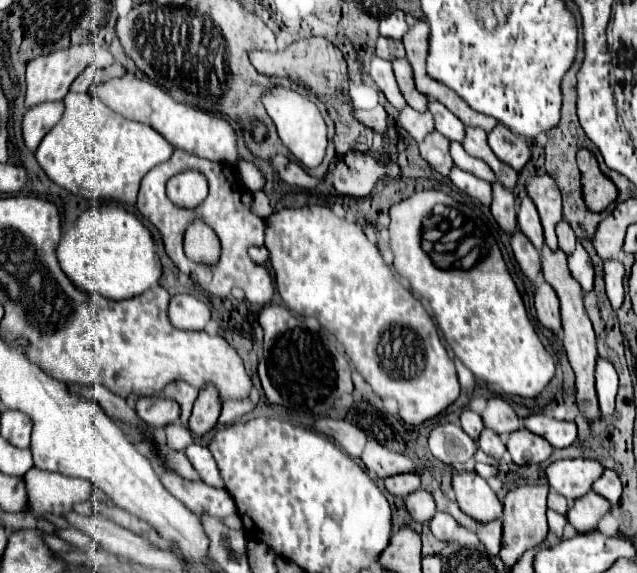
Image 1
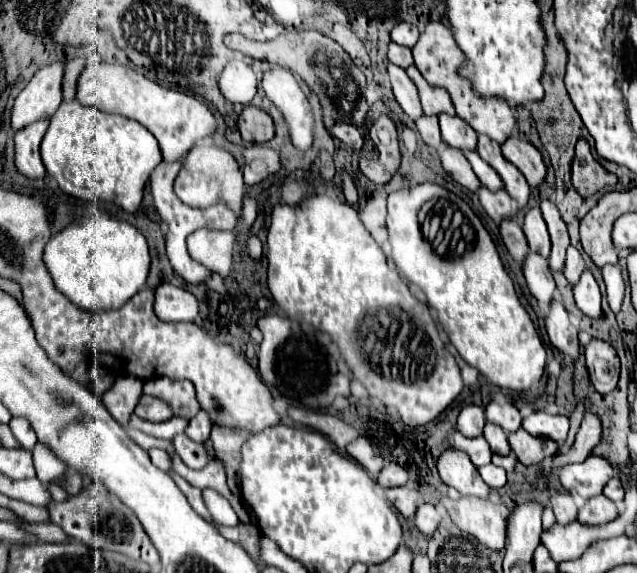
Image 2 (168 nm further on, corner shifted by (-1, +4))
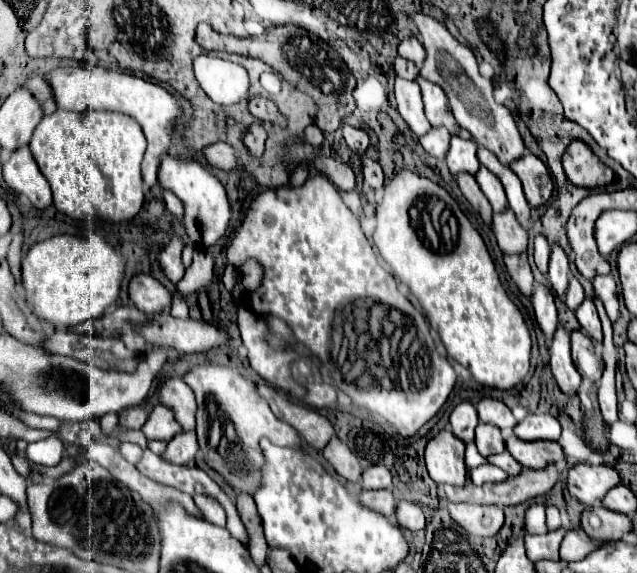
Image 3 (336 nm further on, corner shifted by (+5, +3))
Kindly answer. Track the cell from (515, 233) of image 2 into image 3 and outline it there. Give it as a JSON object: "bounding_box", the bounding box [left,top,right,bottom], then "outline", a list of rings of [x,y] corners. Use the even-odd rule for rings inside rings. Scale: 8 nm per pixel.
{"bounding_box":[505,255,533,297],"outline":[[[507,255],[505,265],[507,265],[507,273],[511,275],[511,279],[519,287],[519,291],[525,297],[531,297],[533,275],[531,275],[531,269],[529,269],[529,263],[527,263],[527,255]]]}

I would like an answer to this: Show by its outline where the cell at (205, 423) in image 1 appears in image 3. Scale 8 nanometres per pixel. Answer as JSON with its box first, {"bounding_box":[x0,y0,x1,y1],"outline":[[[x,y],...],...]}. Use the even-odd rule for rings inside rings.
{"bounding_box":[161,431,199,465],"outline":[[[193,431],[181,433],[167,443],[167,449],[161,455],[161,459],[165,459],[167,463],[173,463],[173,465],[187,465],[189,461],[195,459],[197,449],[199,449],[197,447],[197,435]]]}

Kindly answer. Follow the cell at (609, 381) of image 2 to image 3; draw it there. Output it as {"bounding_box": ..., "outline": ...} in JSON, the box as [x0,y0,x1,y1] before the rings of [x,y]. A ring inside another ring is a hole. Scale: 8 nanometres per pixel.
{"bounding_box":[571,329,603,381],"outline":[[[575,329],[571,331],[571,357],[577,367],[577,371],[591,381],[597,381],[603,373],[603,359],[599,355],[597,345],[591,337],[587,337],[583,331]]]}

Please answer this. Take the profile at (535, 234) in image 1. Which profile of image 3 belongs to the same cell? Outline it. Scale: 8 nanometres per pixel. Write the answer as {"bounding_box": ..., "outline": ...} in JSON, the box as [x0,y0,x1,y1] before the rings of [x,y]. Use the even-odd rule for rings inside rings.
{"bounding_box":[535,235,551,275],"outline":[[[537,235],[535,237],[535,265],[543,275],[547,275],[547,269],[549,269],[549,255],[551,255],[551,247],[547,239],[543,235]]]}

